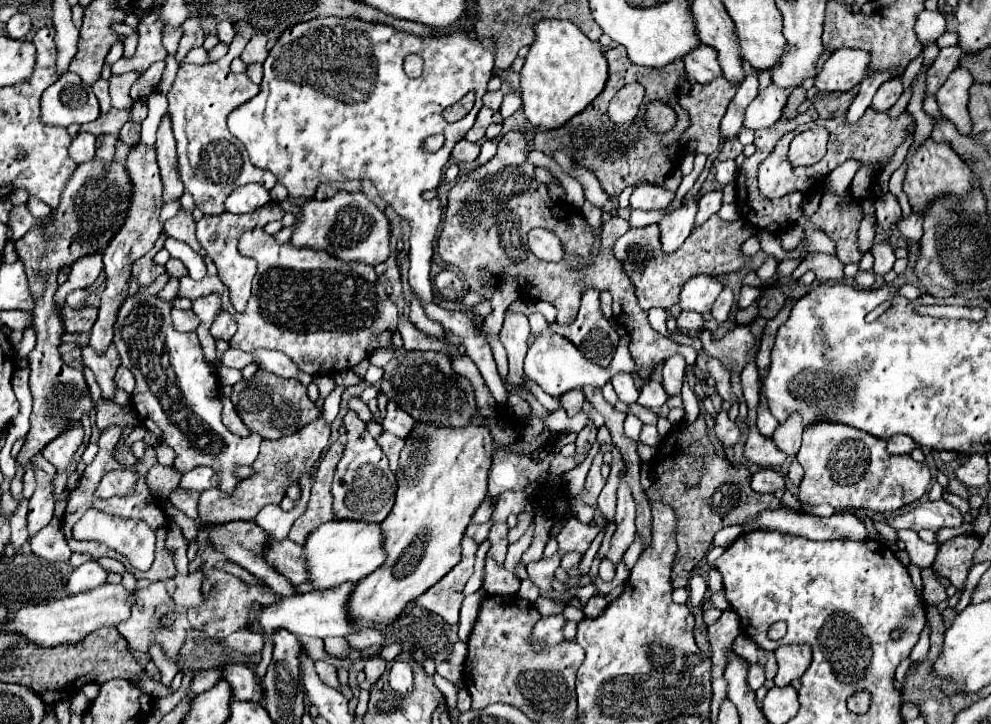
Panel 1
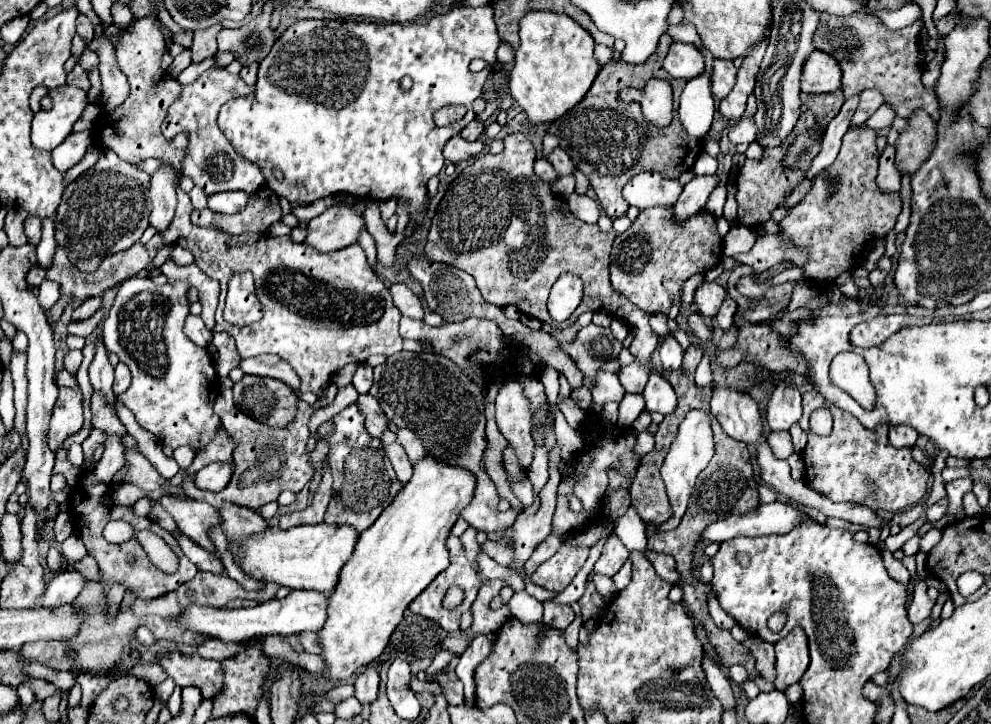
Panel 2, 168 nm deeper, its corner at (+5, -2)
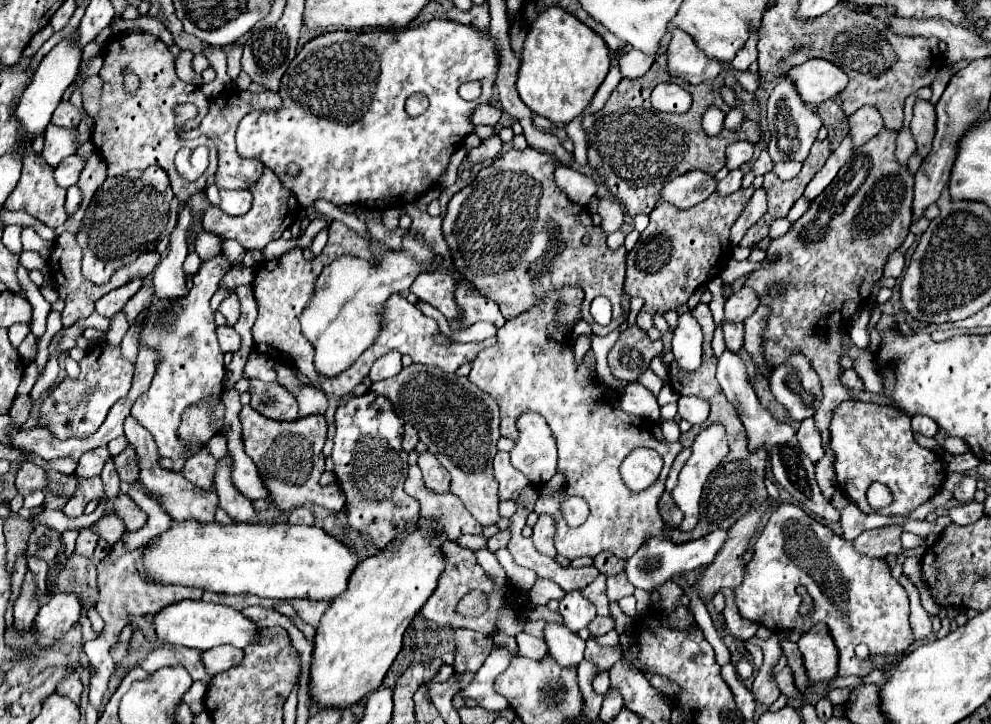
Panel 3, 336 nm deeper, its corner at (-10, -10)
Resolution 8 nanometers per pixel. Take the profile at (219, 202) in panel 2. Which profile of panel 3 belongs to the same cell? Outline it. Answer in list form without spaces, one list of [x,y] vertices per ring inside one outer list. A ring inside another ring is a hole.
[[[221,190],[221,206],[229,216],[245,216],[251,210],[251,192],[249,190]]]

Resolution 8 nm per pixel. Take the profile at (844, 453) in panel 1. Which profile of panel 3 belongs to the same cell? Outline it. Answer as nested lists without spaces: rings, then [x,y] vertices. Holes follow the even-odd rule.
[[[857,400],[841,402],[833,410],[829,434],[835,454],[837,488],[865,514],[875,512],[865,500],[865,492],[873,482],[881,482],[893,492],[893,502],[877,512],[905,516],[931,500],[945,482],[945,468],[939,456],[915,442],[911,418],[893,406]]]

